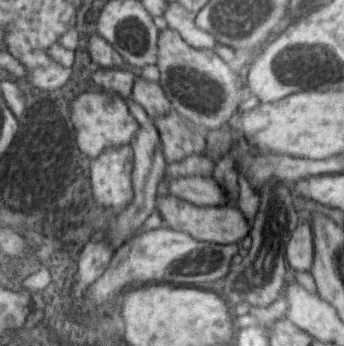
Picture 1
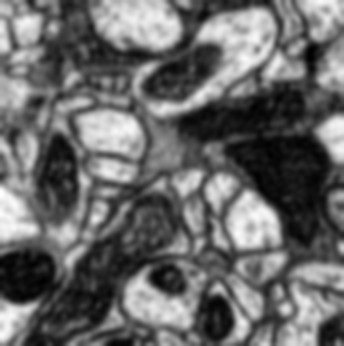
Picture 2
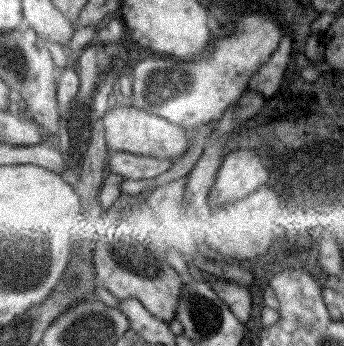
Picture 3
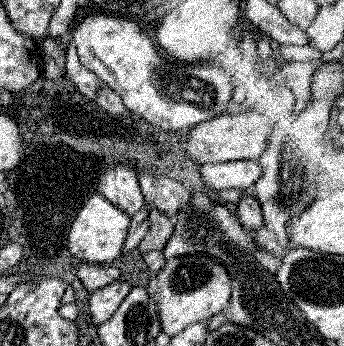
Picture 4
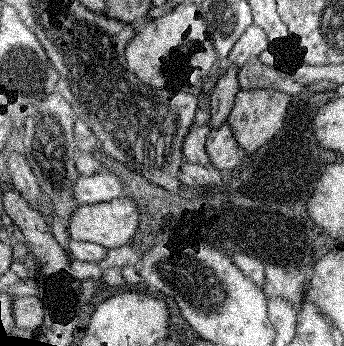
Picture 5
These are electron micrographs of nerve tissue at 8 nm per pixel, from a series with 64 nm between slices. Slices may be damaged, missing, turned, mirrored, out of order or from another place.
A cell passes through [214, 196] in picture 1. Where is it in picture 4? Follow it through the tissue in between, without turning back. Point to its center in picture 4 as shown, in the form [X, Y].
[242, 174]

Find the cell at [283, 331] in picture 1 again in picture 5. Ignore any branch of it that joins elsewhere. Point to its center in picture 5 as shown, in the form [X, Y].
[28, 312]

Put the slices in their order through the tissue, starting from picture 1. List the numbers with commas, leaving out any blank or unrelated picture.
1, 3, 4, 2, 5

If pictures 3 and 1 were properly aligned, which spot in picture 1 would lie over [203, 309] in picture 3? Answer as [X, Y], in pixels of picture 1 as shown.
[131, 37]

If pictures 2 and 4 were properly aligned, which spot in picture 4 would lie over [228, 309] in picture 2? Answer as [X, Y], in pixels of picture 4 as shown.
[125, 319]

